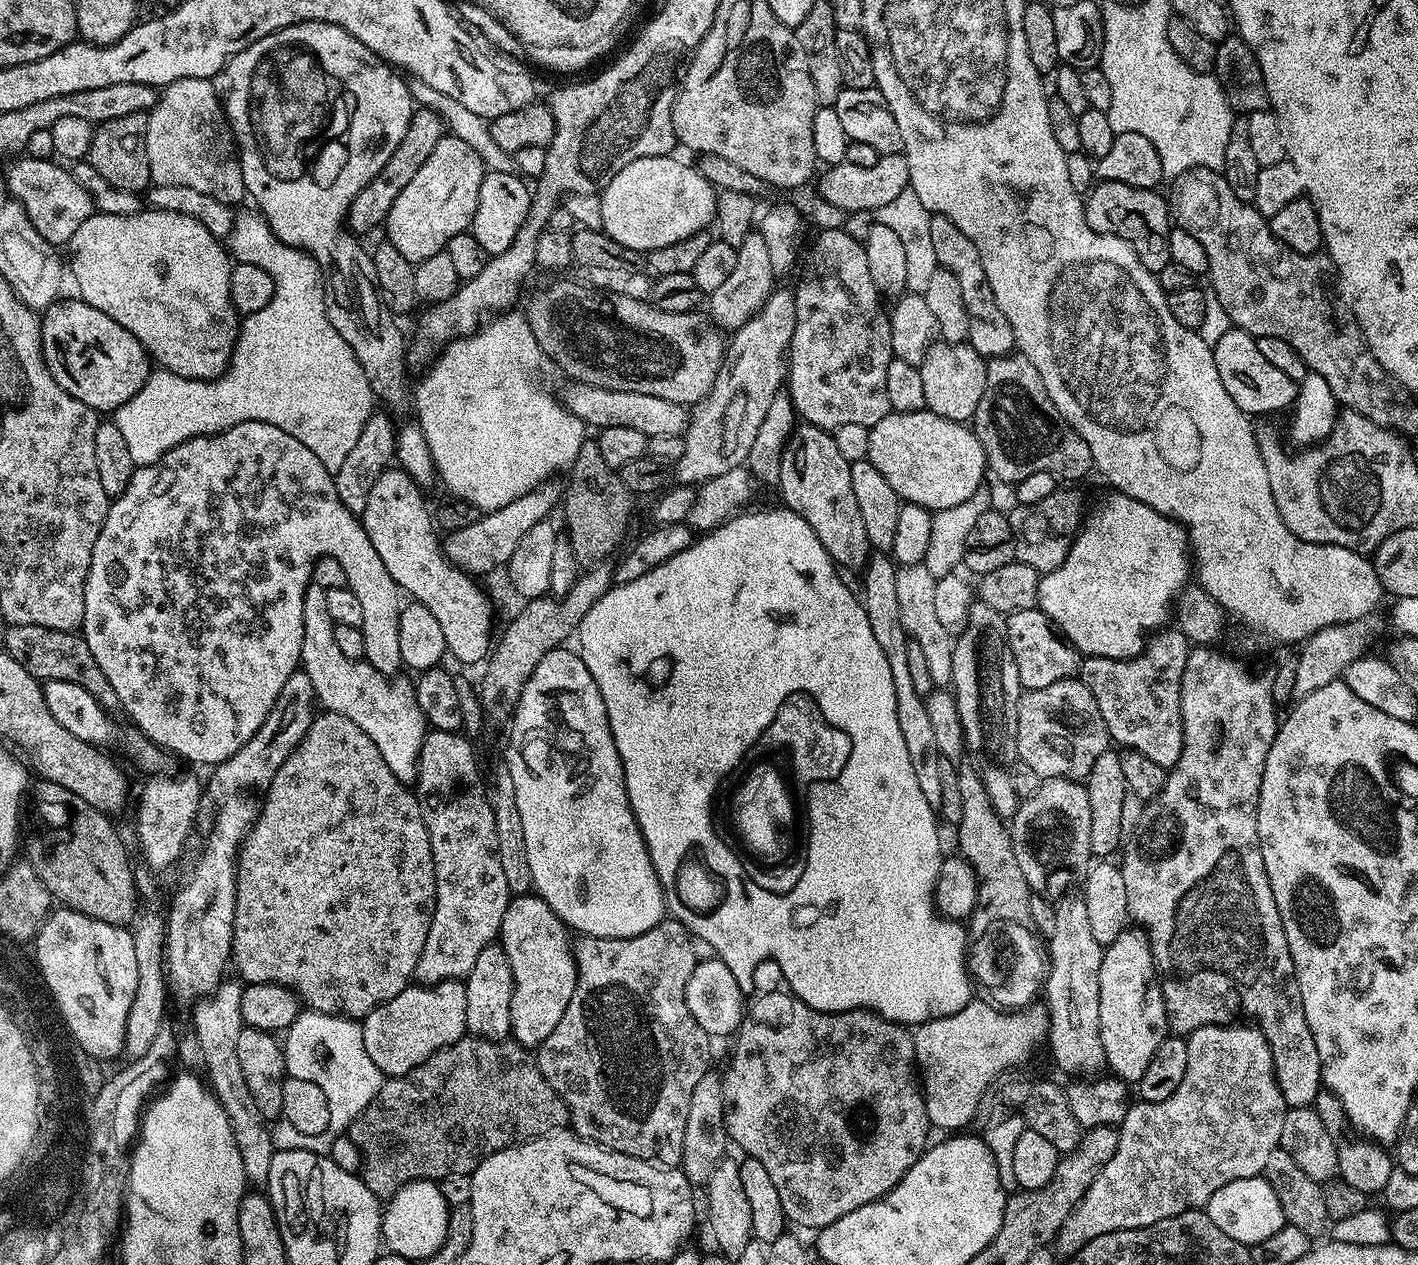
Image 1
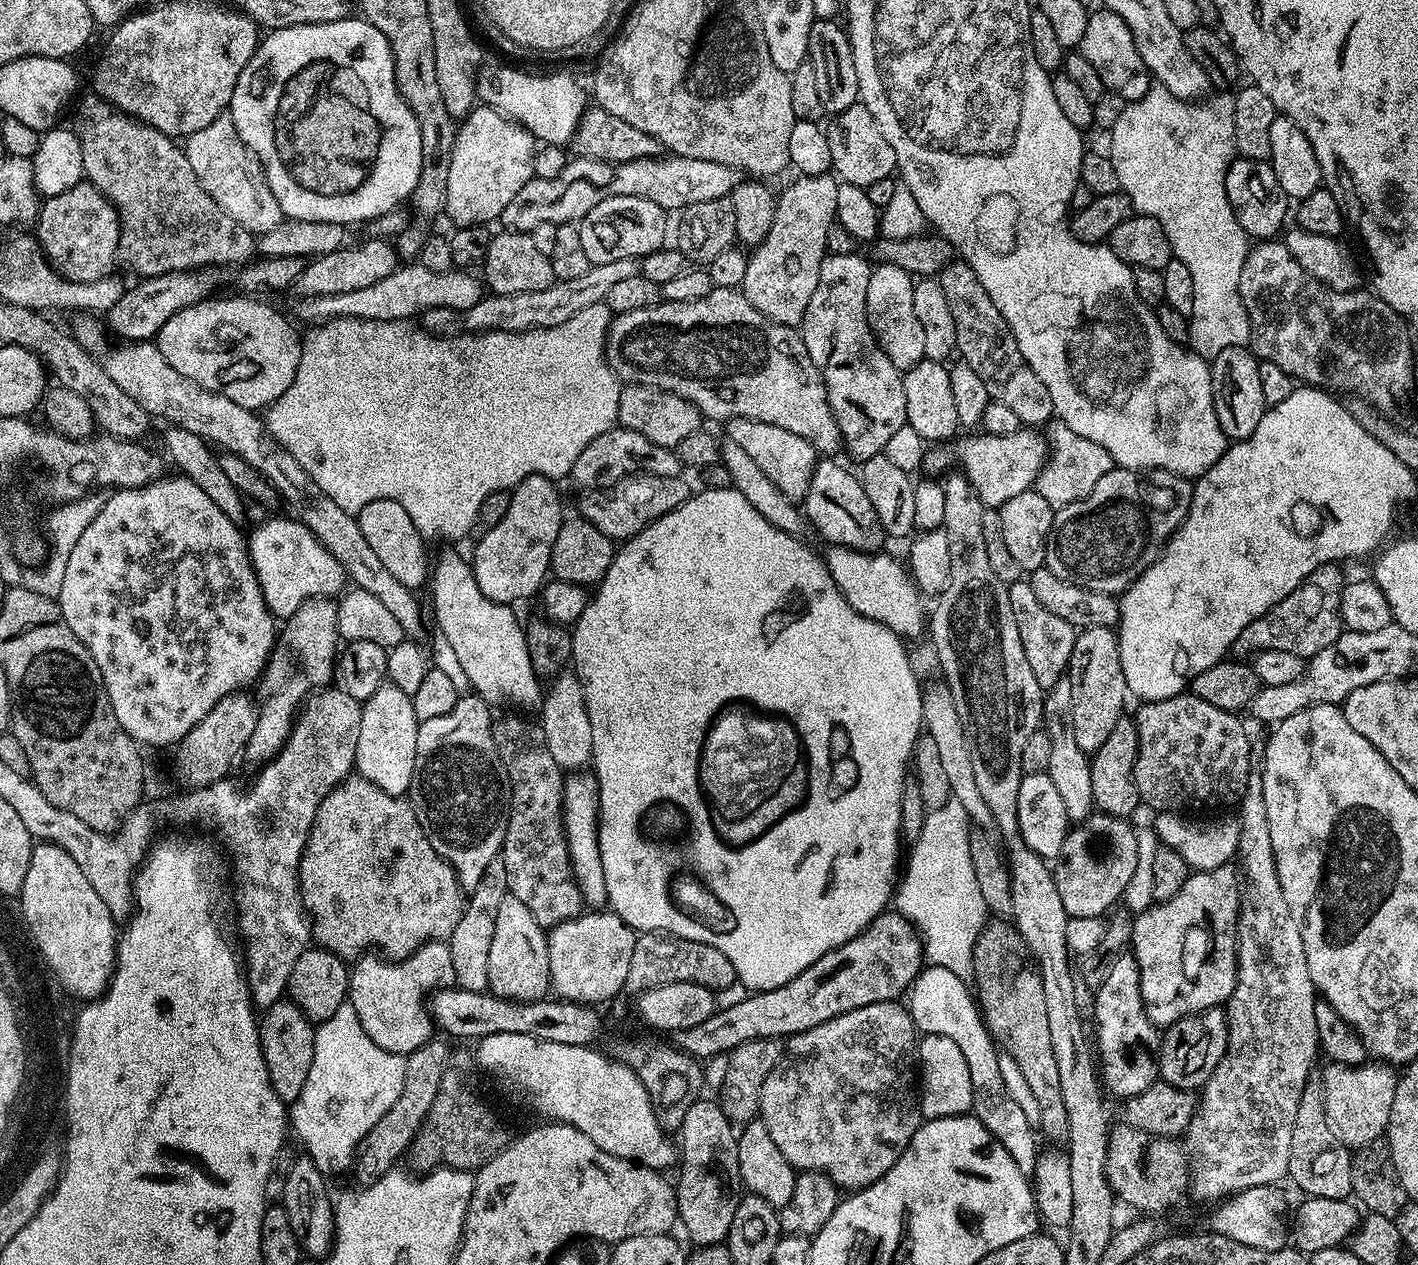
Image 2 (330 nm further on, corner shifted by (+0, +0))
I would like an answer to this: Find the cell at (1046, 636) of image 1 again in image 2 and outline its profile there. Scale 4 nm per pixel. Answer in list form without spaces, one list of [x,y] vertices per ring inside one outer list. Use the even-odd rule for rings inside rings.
[[[1021,578],[1009,584],[1008,597],[1010,610],[1014,610],[1014,622],[1018,622],[1018,638],[1022,638],[1022,650],[1026,650],[1026,662],[1030,662],[1037,689],[1052,688],[1067,673],[1078,635],[1077,625],[1066,622],[1066,618],[1058,618],[1058,614],[1050,614],[1050,610],[1038,602],[1027,579]]]

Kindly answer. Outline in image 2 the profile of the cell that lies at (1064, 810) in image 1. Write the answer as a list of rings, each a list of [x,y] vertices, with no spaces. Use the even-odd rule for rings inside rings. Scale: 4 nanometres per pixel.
[[[1109,628],[1083,629],[1076,637],[1068,663],[1066,679],[1071,686],[1068,729],[1078,748],[1089,754],[1096,752],[1106,742],[1116,721],[1122,718],[1122,708],[1128,699],[1116,637]]]

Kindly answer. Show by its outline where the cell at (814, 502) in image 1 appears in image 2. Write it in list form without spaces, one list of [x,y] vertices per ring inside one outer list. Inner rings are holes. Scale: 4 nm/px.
[[[734,416],[727,421],[726,428],[727,439],[738,442],[738,446],[742,446],[742,450],[746,450],[750,458],[754,458],[754,463],[765,472],[770,482],[774,482],[774,486],[778,486],[778,490],[782,490],[782,494],[786,494],[786,498],[793,502],[803,501],[818,461],[815,446],[806,442],[806,438],[798,438],[798,434],[790,434],[790,430],[782,430],[782,426],[741,416]]]

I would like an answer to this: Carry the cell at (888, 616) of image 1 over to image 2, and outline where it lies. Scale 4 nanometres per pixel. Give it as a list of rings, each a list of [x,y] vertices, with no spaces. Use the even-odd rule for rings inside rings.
[[[822,458],[816,463],[810,488],[802,501],[807,521],[833,547],[856,549],[859,552],[879,551],[886,540],[877,510],[870,503],[859,477],[846,470],[834,458]]]

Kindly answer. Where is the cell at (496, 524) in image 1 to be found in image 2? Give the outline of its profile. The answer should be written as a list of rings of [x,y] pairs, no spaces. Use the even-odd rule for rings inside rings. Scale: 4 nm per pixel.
[[[617,426],[594,438],[594,442],[590,442],[586,450],[576,456],[570,480],[573,480],[580,490],[603,490],[639,472],[649,472],[655,476],[679,476],[682,472],[680,457],[673,449],[651,444],[649,440],[642,438],[642,434]]]

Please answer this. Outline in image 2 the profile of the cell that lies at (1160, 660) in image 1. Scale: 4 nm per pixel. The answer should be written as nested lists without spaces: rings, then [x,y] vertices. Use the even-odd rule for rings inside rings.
[[[1185,690],[1179,696],[1171,696],[1165,700],[1150,700],[1139,705],[1141,708],[1134,713],[1138,736],[1138,754],[1134,762],[1134,782],[1145,805],[1156,808],[1157,813],[1180,812],[1188,810],[1184,808],[1224,808],[1227,804],[1235,805],[1240,797],[1248,791],[1248,778],[1252,769],[1252,760],[1248,757],[1248,732],[1244,729],[1241,717],[1235,712],[1218,710],[1218,706],[1212,706],[1210,702],[1202,702],[1202,698],[1192,695],[1191,691]]]

